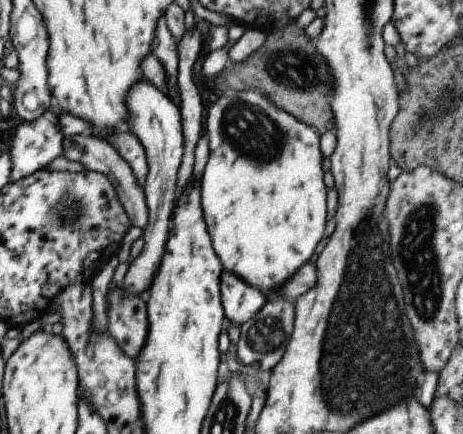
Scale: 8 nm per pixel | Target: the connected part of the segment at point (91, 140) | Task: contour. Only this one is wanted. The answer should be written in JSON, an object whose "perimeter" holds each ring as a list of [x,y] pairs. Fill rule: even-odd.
{"perimeter":[[[74,134],[74,136],[67,136],[63,138],[63,156],[68,160],[74,162],[81,162],[86,166],[86,170],[102,172],[108,174],[108,180],[114,182],[116,186],[116,194],[120,198],[120,202],[129,216],[130,222],[134,226],[144,228],[149,219],[149,210],[145,201],[145,192],[143,187],[140,186],[128,162],[122,160],[122,156],[108,144],[102,142],[100,138],[96,138],[94,134]]]}

